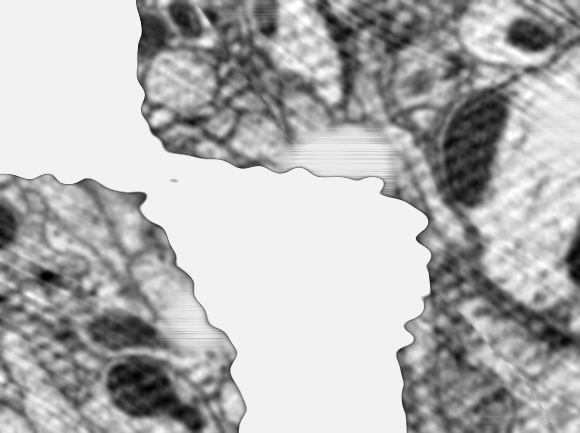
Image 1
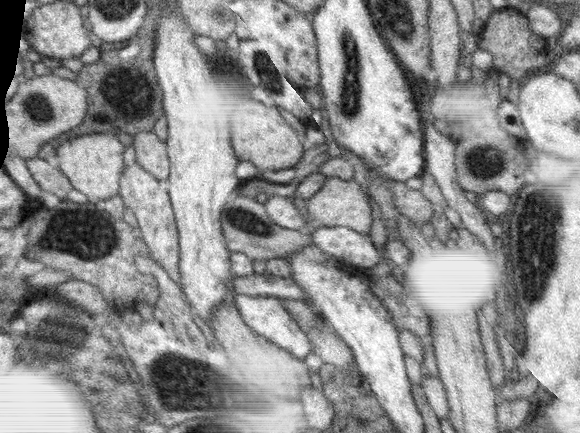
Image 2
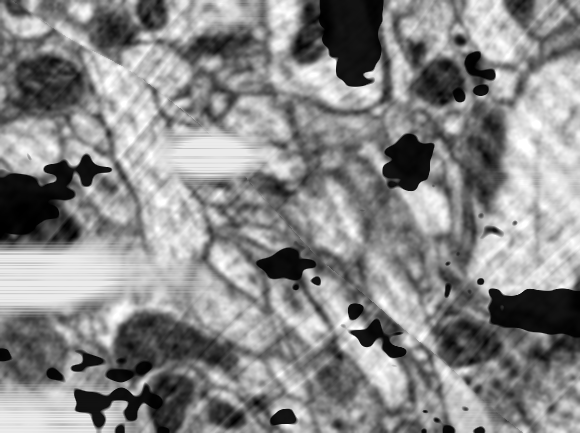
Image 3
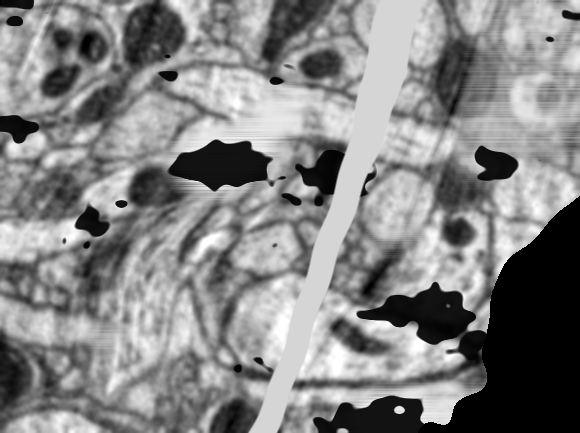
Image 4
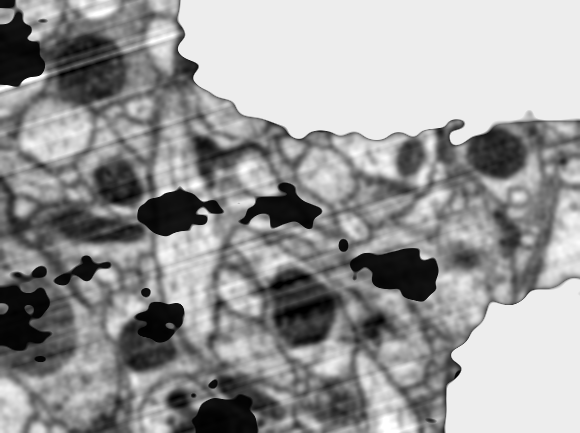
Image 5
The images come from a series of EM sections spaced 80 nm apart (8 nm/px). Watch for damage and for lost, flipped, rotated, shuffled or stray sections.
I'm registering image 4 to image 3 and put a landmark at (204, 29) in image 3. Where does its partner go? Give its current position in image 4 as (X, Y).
(413, 272)

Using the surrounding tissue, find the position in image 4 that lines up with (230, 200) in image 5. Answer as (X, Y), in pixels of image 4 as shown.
(293, 153)

